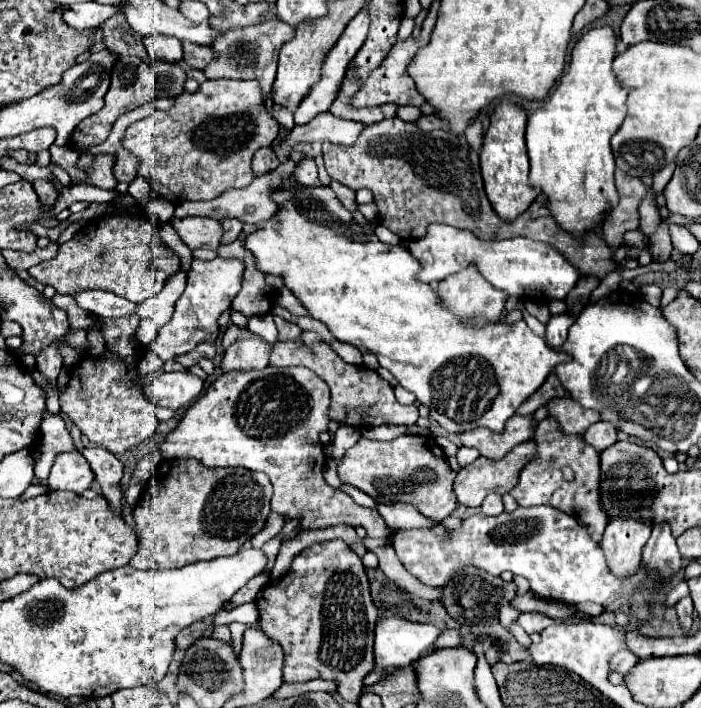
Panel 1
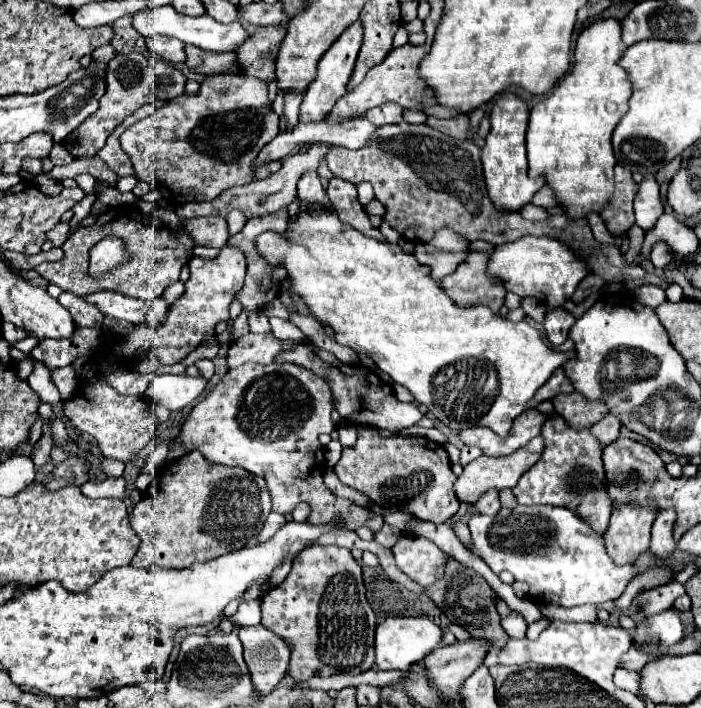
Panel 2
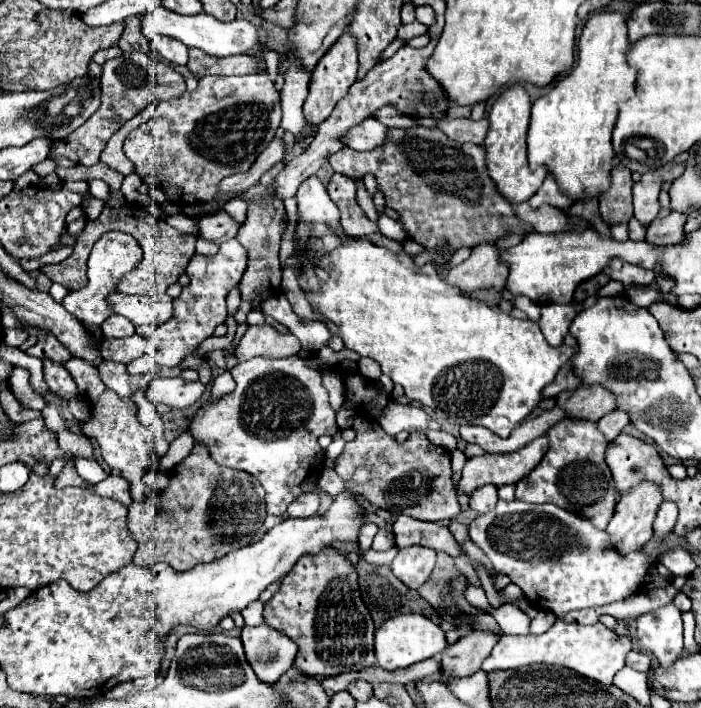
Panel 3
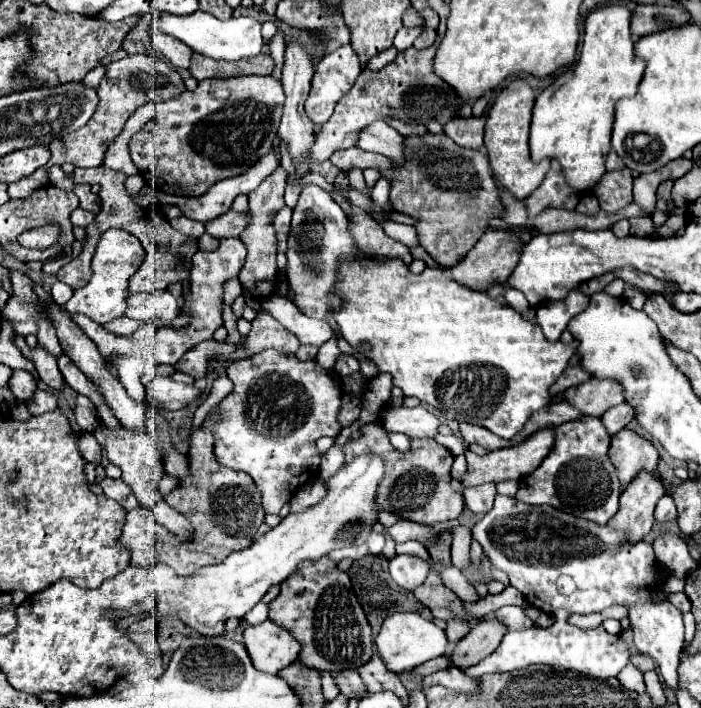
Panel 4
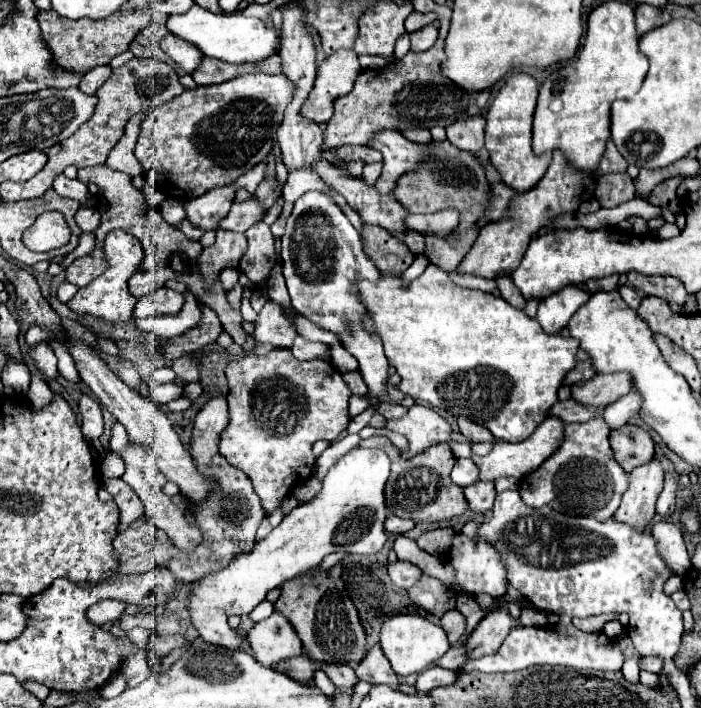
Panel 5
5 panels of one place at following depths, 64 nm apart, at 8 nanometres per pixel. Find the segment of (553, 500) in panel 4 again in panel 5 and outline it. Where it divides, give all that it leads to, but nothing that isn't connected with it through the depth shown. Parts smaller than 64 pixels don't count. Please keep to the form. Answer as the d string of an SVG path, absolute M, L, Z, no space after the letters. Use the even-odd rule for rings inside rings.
M602 418L582 424L566 424L564 440L560 448L544 460L544 464L520 480L520 496L528 506L550 506L564 514L592 516L596 520L608 520L620 506L620 498L628 488L628 476L614 460L608 442L610 428Z

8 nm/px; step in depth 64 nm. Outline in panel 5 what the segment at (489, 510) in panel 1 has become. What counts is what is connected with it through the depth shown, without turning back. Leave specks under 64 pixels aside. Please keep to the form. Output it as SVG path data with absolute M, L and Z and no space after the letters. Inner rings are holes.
M474 482L464 488L464 496L472 512L488 512L494 504L496 490L492 482Z

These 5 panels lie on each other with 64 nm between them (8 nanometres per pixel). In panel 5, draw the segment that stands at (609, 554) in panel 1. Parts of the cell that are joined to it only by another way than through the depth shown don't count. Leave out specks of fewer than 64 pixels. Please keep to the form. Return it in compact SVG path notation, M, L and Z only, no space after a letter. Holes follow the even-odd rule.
M658 460L638 466L630 472L628 490L622 496L622 504L616 510L616 520L636 528L636 532L646 530L646 526L656 516L654 504L664 486L664 472Z

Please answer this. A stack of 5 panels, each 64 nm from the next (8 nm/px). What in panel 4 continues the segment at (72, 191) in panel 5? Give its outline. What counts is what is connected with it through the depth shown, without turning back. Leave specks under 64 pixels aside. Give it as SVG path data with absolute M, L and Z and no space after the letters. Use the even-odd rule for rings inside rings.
M52 166L52 168L48 168L48 176L52 178L52 184L54 186L58 186L58 188L64 188L64 190L72 190L72 186L74 186L74 182L68 178L64 178L64 172L62 172L62 168L60 166Z

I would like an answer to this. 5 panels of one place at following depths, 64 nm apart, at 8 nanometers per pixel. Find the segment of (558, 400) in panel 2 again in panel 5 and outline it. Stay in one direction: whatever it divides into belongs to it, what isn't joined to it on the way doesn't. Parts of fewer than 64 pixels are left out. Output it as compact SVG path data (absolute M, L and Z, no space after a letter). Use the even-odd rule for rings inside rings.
M624 372L618 374L598 374L586 382L578 382L574 386L570 386L572 398L580 404L588 404L588 406L608 406L616 400L620 400L622 396L626 396L632 388L630 376Z

